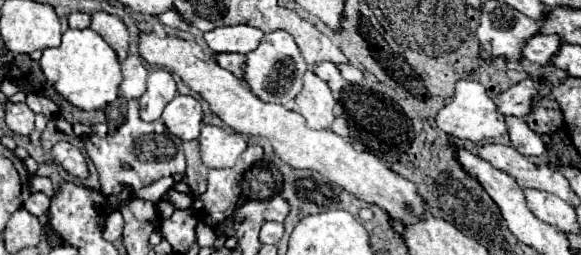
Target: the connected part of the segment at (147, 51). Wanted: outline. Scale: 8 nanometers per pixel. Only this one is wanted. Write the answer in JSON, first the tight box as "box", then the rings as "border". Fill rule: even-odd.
{"box":[138,32,426,224],"border":[[[140,32],[138,44],[140,56],[150,66],[160,66],[178,74],[182,82],[190,90],[200,94],[208,102],[210,110],[234,132],[268,138],[274,152],[292,168],[320,172],[330,182],[336,182],[356,198],[380,206],[402,224],[412,224],[416,218],[424,216],[426,202],[418,194],[414,182],[392,172],[386,166],[386,162],[378,156],[370,152],[358,152],[346,138],[334,134],[332,130],[310,130],[300,114],[286,110],[280,104],[262,102],[250,92],[250,88],[240,78],[232,76],[232,72],[220,68],[210,56],[206,56],[194,40],[184,40],[178,36],[158,36],[154,32]]]}

